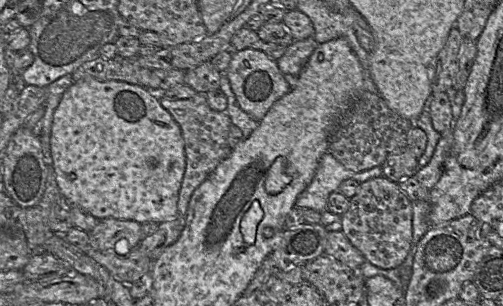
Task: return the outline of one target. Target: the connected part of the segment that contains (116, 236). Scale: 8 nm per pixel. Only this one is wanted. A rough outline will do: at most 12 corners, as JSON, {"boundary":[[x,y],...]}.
{"boundary":[[105,218],[89,232],[94,250],[129,250],[143,239],[142,224]]}

